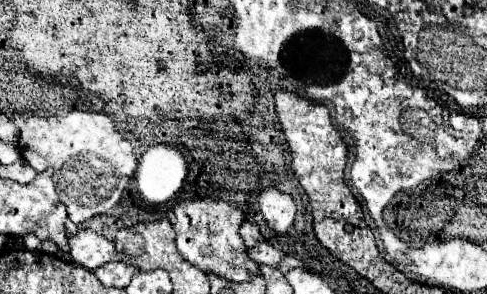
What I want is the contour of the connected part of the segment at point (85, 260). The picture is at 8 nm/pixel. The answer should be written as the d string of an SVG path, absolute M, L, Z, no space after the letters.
M78 231L68 235L68 257L78 265L86 265L86 269L96 269L104 263L116 261L114 243L94 231Z

